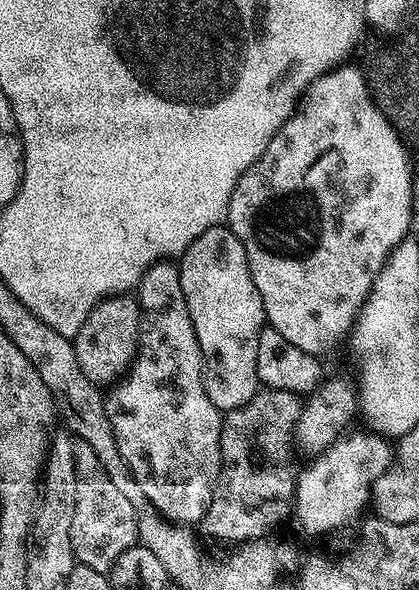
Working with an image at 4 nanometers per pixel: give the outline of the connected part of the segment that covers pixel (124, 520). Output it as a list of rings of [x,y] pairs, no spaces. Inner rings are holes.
[[[87,475],[87,494],[78,496],[83,502],[75,502],[75,518],[71,522],[71,550],[74,561],[83,566],[91,566],[91,570],[110,573],[116,568],[125,553],[138,547],[137,508],[127,502],[127,497],[118,490],[115,482],[108,478]],[[89,509],[93,516],[89,516]],[[81,540],[89,540],[84,544]]]

